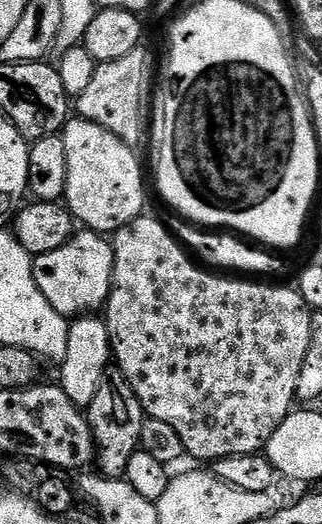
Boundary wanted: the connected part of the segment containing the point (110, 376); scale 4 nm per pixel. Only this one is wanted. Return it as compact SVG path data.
M116 367L106 369L103 379L99 383L99 387L95 387L95 399L91 399L87 410L89 419L89 430L93 433L93 443L95 446L95 465L98 465L100 476L124 478L127 471L127 463L131 461L131 455L139 452L137 445L141 441L141 432L145 429L147 418L145 408L139 403L139 399L135 395L135 391L131 391L131 387L127 383L127 379L123 375L123 371Z

